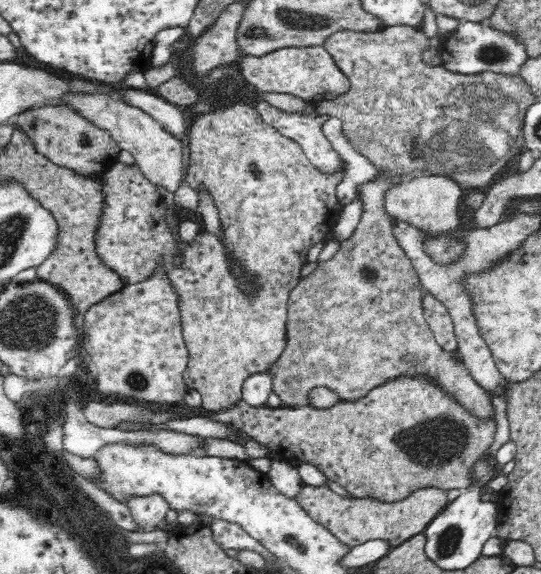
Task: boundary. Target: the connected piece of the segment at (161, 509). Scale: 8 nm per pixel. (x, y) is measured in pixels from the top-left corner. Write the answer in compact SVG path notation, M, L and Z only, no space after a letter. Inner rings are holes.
M162 492L148 495L128 494L123 497L123 503L130 509L134 521L142 531L146 526L150 531L156 529L156 525L165 519L171 508Z

